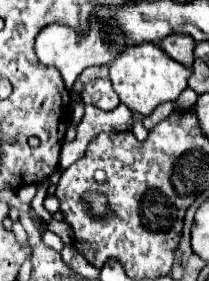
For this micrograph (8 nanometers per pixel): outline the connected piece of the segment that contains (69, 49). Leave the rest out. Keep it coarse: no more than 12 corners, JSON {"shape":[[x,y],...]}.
{"shape":[[51,24],[36,37],[43,66],[65,86],[85,68],[109,64],[125,46],[115,24],[87,36]]}

